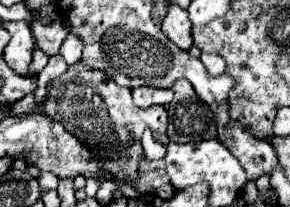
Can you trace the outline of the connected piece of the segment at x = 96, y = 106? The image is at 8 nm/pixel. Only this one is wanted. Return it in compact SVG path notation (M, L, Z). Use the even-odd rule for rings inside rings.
M76 62L68 66L68 70L54 78L48 90L48 98L44 102L44 114L52 120L58 120L72 132L76 138L80 138L88 148L92 148L96 160L102 162L106 170L118 180L134 180L138 176L136 166L142 156L140 136L146 128L152 132L166 132L168 126L168 113L164 106L150 106L150 108L138 108L132 102L132 94L128 88L116 86L104 72L94 70L86 64ZM128 132L134 132L136 142L128 142Z

